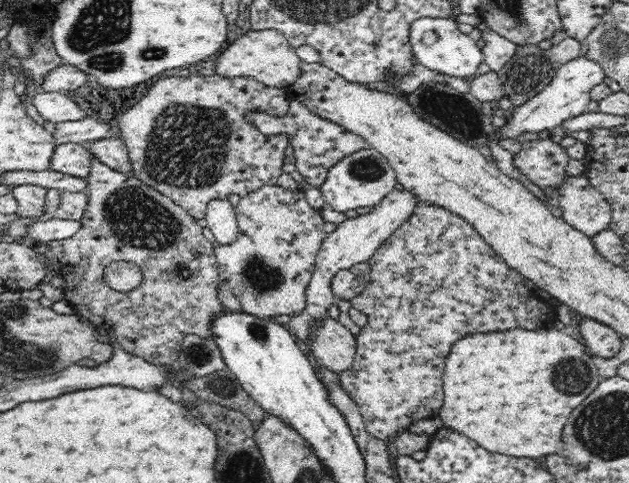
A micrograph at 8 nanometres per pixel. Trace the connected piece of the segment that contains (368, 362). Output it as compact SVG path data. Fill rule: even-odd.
M417 204L413 209L412 215L407 217L396 229L391 236L381 244L381 247L375 252L374 256L368 261L370 265L370 284L350 300L352 308L363 313L367 317L367 325L360 328L356 338L356 353L354 356L353 366L346 371L338 373L342 388L349 396L359 405L359 410L363 415L367 432L370 432L377 439L384 440L386 443L393 442L401 432L406 432L411 424L419 420L429 420L438 416L443 408L443 368L445 360L449 356L451 346L471 334L487 334L487 332L507 332L522 328L523 330L545 329L545 318L555 318L555 310L550 302L539 299L535 291L527 289L524 277L517 271L512 270L504 259L493 248L479 236L479 233L460 216L449 212L439 206Z

